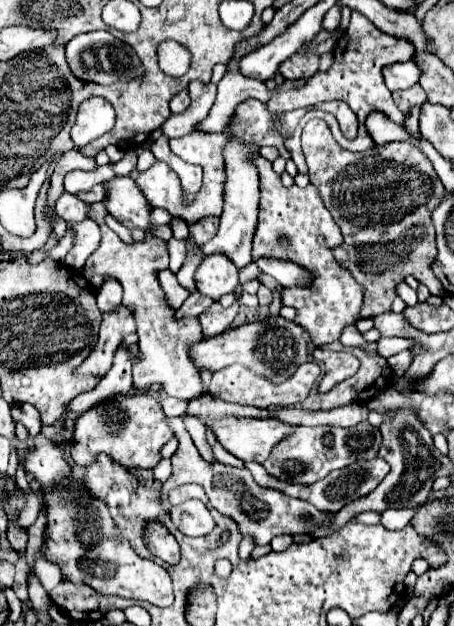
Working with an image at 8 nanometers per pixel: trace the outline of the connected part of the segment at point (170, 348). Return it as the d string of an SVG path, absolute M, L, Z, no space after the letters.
M93 203L87 211L87 215L101 227L101 245L99 249L87 259L85 263L85 277L91 279L93 275L113 275L117 281L123 285L123 305L133 309L137 317L137 335L139 335L139 351L141 359L133 365L133 387L135 389L147 389L151 383L161 383L163 391L169 397L181 399L181 401L191 401L199 399L205 395L205 387L201 383L201 371L193 363L189 349L203 339L201 335L201 325L197 317L187 317L181 321L175 321L173 315L175 311L167 307L163 299L163 289L159 285L159 271L168 269L169 253L167 253L167 243L161 239L155 239L147 235L143 243L133 243L125 245L117 233L113 233L105 225L105 205L103 203Z

